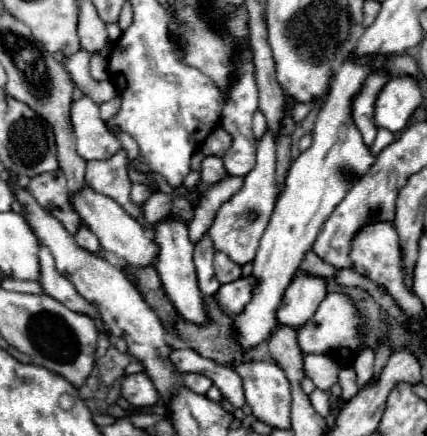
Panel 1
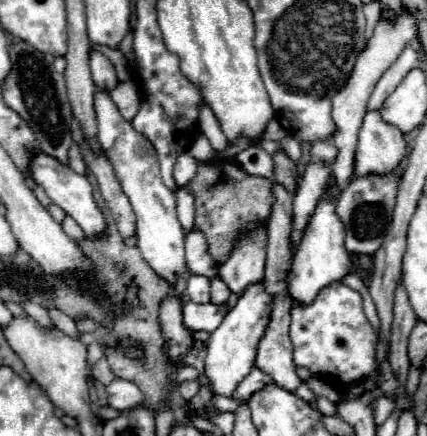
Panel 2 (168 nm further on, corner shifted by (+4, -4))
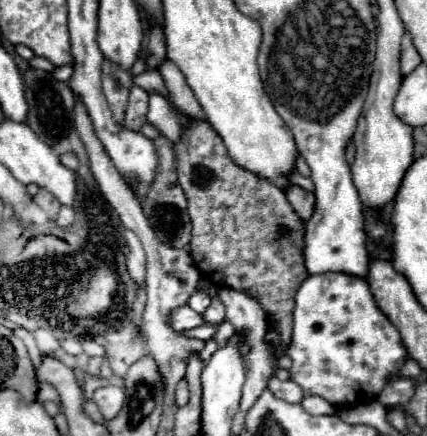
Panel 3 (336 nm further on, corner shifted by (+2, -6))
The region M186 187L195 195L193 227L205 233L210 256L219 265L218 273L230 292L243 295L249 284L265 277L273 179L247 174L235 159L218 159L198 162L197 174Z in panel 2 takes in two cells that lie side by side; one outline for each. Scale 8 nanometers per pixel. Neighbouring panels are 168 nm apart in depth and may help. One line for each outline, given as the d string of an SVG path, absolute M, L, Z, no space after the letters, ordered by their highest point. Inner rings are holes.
M235 159L198 162L197 174L186 187L195 195L193 227L205 233L210 256L218 265L225 262L236 232L269 218L273 202L273 179L247 174Z
M268 219L236 232L231 251L218 270L231 293L243 295L249 284L264 279L267 243Z

